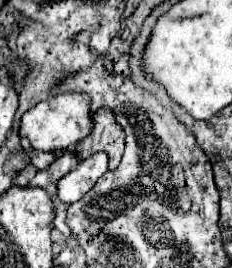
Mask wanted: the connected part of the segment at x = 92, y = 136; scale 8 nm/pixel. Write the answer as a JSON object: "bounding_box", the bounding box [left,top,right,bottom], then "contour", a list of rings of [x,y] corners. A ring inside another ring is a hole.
{"bounding_box":[76,108,124,170],"contour":[[[100,108],[94,114],[94,132],[90,132],[84,140],[76,144],[76,152],[80,158],[88,158],[94,152],[108,152],[110,156],[110,170],[114,170],[120,164],[120,156],[124,152],[124,130],[116,122],[114,112],[110,108]]]}

